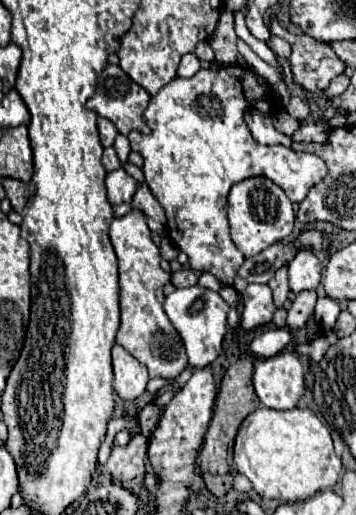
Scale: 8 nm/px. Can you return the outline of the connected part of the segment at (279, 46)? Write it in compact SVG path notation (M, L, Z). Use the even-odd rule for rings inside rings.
M271 36L271 38L267 40L267 46L273 48L275 54L279 54L279 56L283 56L283 58L289 58L289 54L291 54L291 46L289 46L289 42L283 40L283 38Z

